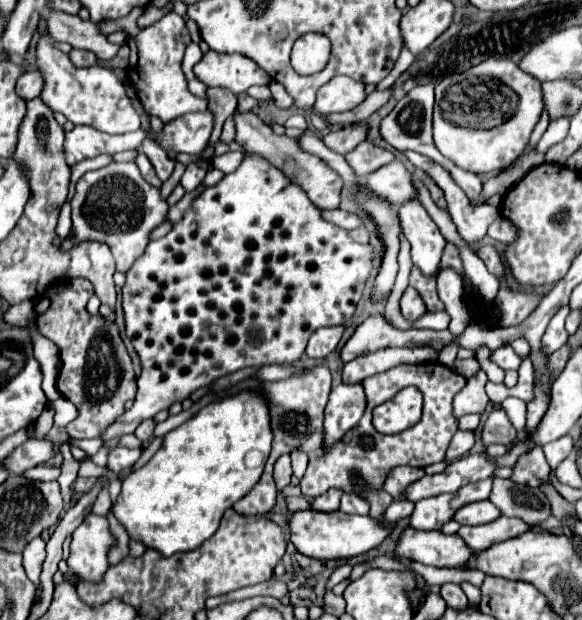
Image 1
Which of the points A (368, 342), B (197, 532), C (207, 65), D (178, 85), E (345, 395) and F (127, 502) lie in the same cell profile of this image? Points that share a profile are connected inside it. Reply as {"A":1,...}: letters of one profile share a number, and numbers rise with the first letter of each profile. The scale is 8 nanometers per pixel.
{"A":1,"B":2,"C":3,"D":4,"E":5,"F":2}

